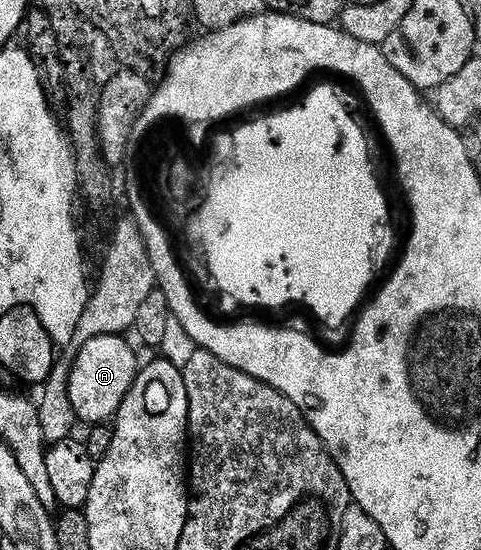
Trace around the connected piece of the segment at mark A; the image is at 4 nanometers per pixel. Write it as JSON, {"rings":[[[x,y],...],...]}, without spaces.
{"rings":[[[121,335],[93,337],[93,341],[89,341],[74,356],[67,392],[69,401],[73,403],[75,418],[80,424],[106,424],[114,420],[121,409],[133,381],[141,370],[141,362],[139,363],[134,349],[127,341]]]}

